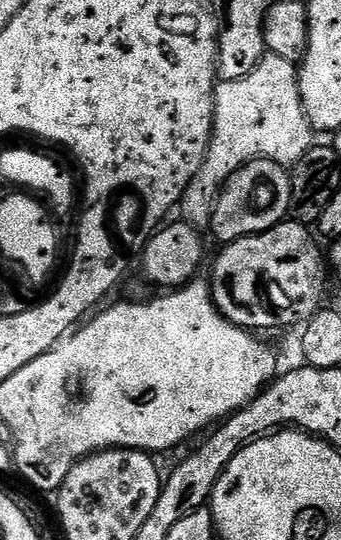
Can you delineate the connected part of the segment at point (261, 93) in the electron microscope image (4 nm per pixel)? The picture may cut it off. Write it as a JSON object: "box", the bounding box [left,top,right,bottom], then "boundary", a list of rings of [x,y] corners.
{"box":[181,52,316,230],"boundary":[[[267,52],[252,70],[252,74],[244,74],[244,78],[235,80],[218,80],[214,86],[214,128],[210,132],[210,145],[200,170],[196,170],[192,182],[186,187],[186,193],[182,195],[181,219],[199,230],[209,229],[214,204],[230,176],[245,164],[258,159],[270,159],[283,166],[292,166],[300,162],[300,158],[304,158],[310,148],[315,147],[314,136],[316,137],[316,129],[310,125],[300,98],[298,68],[288,62],[288,58]]]}

